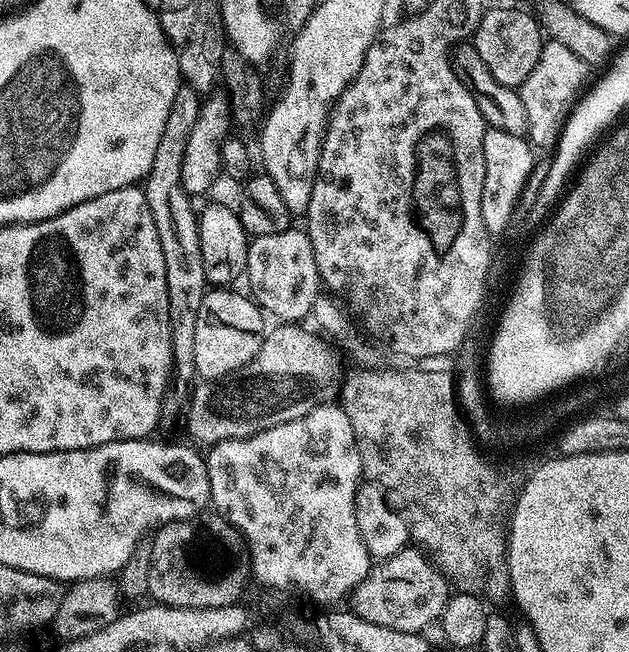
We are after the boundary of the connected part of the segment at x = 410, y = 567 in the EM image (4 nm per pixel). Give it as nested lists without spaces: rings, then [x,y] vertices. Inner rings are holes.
[[[406,546],[398,555],[392,555],[388,560],[383,560],[381,562],[375,563],[368,572],[366,578],[362,580],[357,586],[352,590],[348,602],[351,602],[351,611],[355,613],[356,616],[362,618],[366,622],[372,622],[376,626],[386,626],[387,629],[402,630],[404,633],[412,633],[425,631],[425,627],[432,625],[439,619],[442,610],[448,604],[448,598],[450,595],[450,584],[447,577],[444,576],[442,572],[419,550],[410,546]]]

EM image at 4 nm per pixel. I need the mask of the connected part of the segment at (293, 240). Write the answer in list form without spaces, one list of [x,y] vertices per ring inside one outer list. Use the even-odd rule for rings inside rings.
[[[290,226],[278,234],[266,234],[265,236],[255,237],[255,239],[253,239],[248,246],[248,270],[246,273],[246,281],[247,280],[249,286],[252,287],[252,289],[250,289],[252,299],[260,305],[261,309],[263,309],[263,311],[267,313],[269,317],[277,316],[277,321],[280,322],[303,321],[303,316],[307,317],[309,313],[311,313],[316,297],[321,295],[322,292],[322,281],[320,279],[320,275],[318,274],[318,262],[314,262],[314,246],[310,246],[310,238],[308,237],[307,231],[305,231],[303,227],[296,228],[296,226]]]

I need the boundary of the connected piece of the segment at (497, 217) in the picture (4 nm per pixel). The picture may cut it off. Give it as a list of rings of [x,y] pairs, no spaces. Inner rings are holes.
[[[488,128],[482,138],[482,154],[486,158],[486,179],[482,181],[482,222],[489,234],[497,234],[517,215],[516,203],[532,176],[534,149],[524,136]]]

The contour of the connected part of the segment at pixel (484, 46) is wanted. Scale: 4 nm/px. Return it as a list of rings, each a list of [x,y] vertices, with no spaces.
[[[489,7],[478,22],[474,33],[474,43],[478,50],[478,55],[482,62],[486,62],[486,70],[502,82],[502,86],[510,86],[519,89],[522,82],[526,82],[526,74],[534,70],[534,62],[538,62],[538,54],[542,54],[542,46],[546,42],[546,37],[540,27],[540,21],[536,19],[531,11],[523,12],[520,8],[495,8]]]

